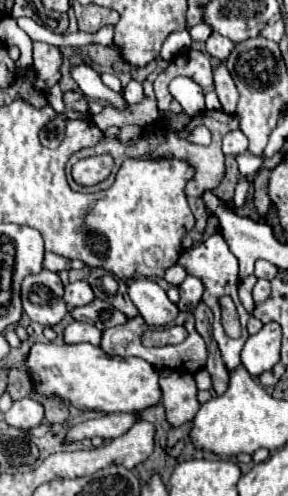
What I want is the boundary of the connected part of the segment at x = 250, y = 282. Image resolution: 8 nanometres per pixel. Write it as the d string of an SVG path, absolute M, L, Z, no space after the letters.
M248 276L246 280L244 280L244 284L240 286L240 302L242 302L242 306L248 310L248 312L252 312L252 308L254 308L254 302L252 302L252 288L254 288L254 284L256 284L256 276Z

